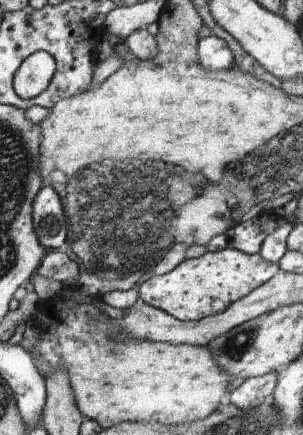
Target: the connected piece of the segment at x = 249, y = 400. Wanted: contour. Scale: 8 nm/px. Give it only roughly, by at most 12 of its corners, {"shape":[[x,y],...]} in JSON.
{"shape":[[277,372],[246,379],[228,400],[240,410],[273,396]]}

